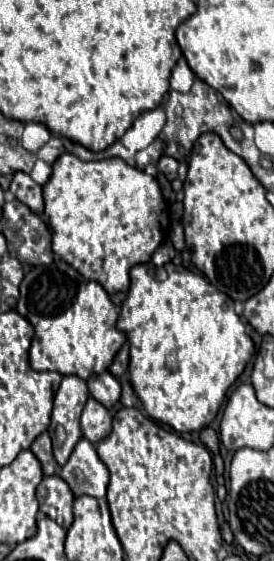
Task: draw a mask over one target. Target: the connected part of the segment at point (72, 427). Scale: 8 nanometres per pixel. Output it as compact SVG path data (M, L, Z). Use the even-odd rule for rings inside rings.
M64 375L60 389L54 395L52 423L48 427L58 467L62 467L68 461L74 445L82 437L80 413L86 405L86 399L88 399L86 381L74 375Z

